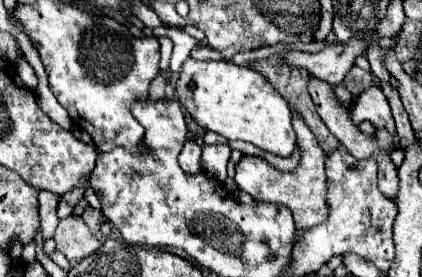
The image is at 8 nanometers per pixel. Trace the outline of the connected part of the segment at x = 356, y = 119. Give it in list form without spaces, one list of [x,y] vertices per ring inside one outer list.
[[[366,88],[366,90],[356,98],[350,114],[352,114],[352,122],[354,122],[354,124],[360,124],[360,122],[368,120],[368,122],[372,122],[378,130],[380,130],[380,128],[386,128],[388,132],[392,132],[394,140],[398,142],[394,118],[392,118],[388,100],[386,100],[386,96],[380,92],[380,88]]]

